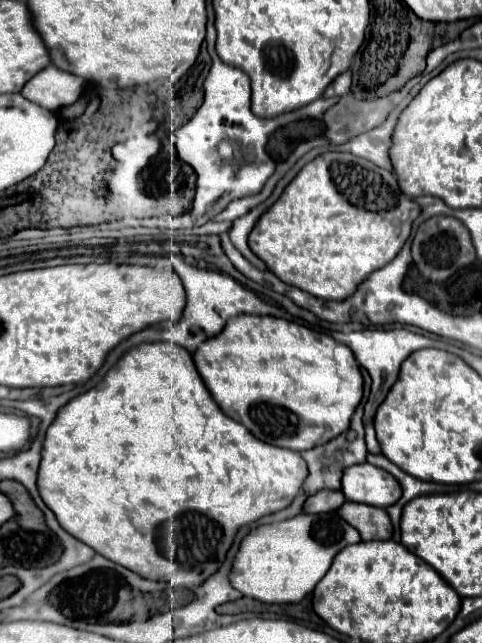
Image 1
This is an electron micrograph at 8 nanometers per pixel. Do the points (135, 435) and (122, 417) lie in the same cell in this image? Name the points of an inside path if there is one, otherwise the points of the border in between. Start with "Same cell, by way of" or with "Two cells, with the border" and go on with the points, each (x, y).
Same cell, by way of (127, 429)

